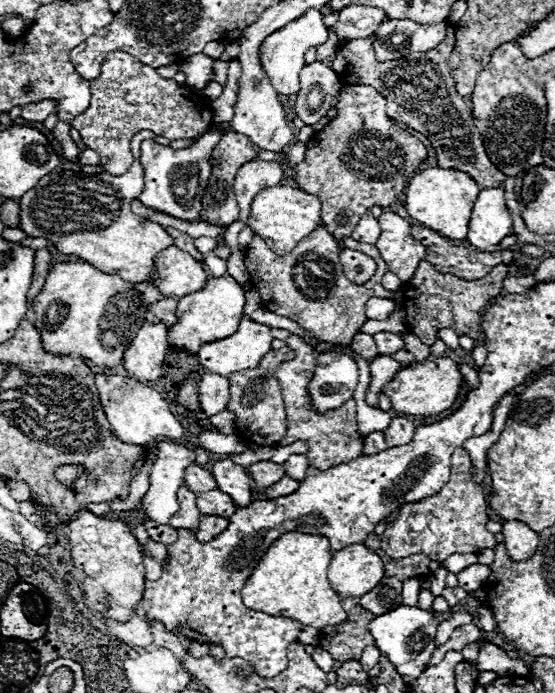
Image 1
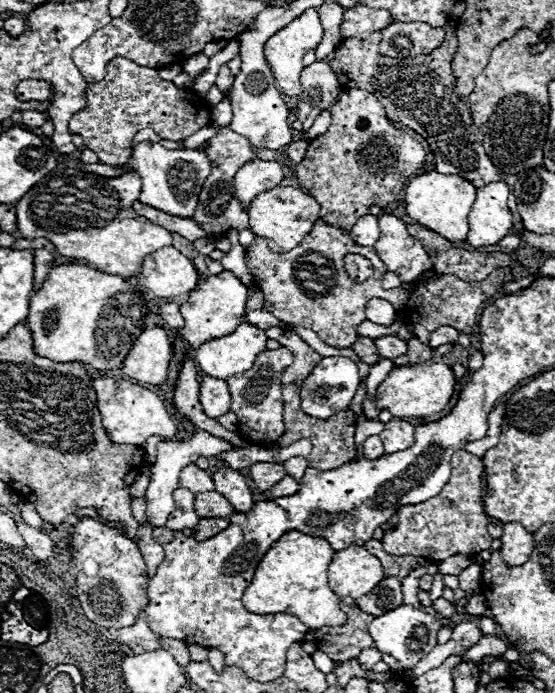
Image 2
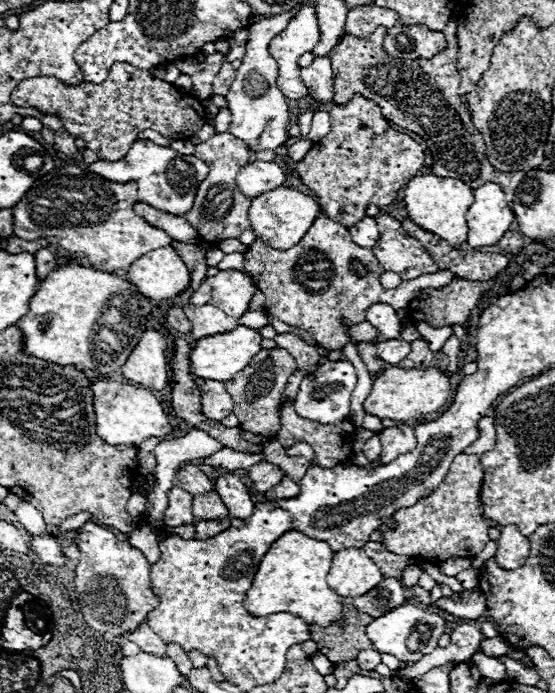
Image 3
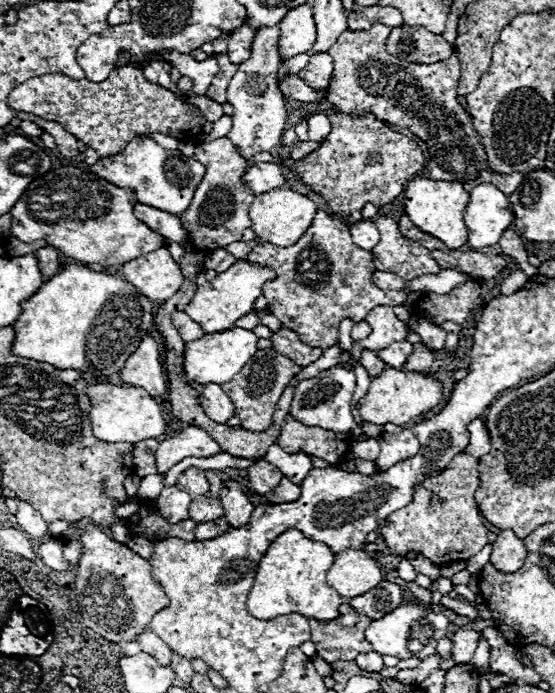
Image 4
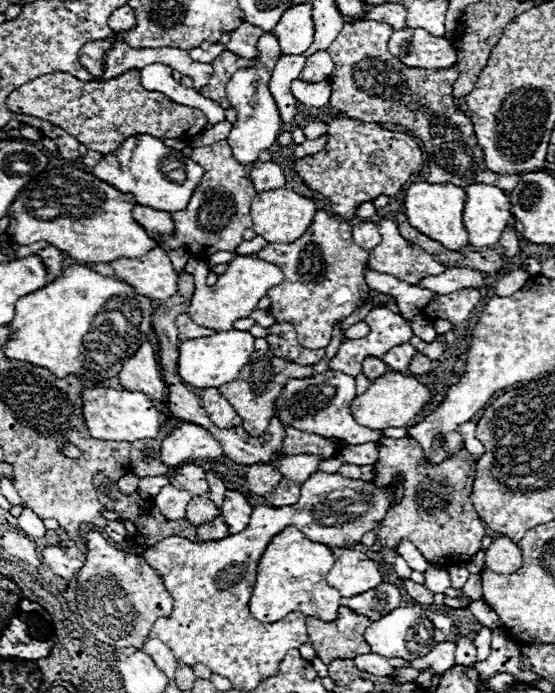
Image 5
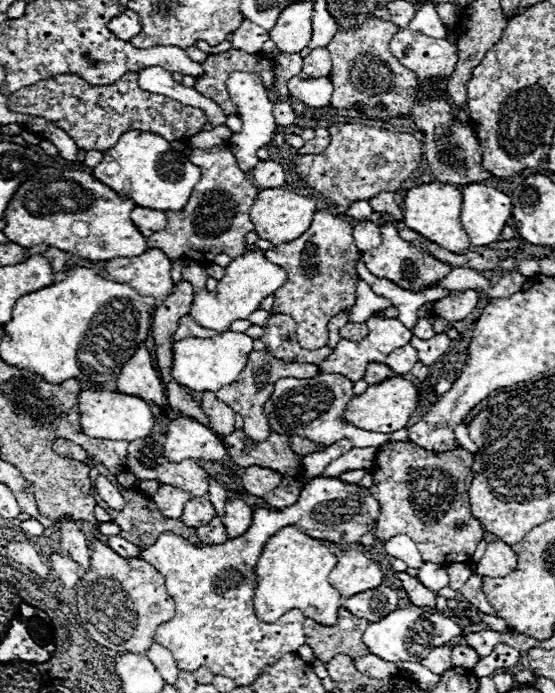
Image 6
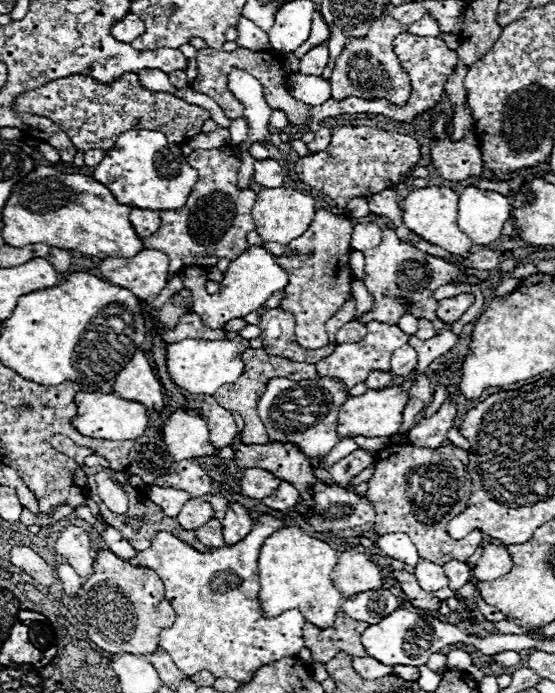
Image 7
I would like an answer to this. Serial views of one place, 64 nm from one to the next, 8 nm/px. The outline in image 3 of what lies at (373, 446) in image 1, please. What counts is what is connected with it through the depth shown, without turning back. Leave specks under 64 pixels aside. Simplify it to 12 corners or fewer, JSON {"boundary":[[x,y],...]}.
{"boundary":[[378,436],[362,446],[368,460],[376,460],[382,452]]}

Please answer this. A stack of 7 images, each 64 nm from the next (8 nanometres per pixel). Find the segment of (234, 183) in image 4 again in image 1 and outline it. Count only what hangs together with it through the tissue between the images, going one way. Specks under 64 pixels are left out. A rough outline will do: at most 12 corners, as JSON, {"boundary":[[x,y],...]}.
{"boundary":[[226,130],[212,150],[200,220],[230,226],[238,168],[256,158],[248,136]]}

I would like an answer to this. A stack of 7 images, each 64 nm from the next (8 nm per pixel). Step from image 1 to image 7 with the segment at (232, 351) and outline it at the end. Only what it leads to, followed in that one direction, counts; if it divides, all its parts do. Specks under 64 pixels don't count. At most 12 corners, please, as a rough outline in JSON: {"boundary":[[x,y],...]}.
{"boundary":[[236,332],[224,340],[186,338],[168,344],[168,376],[190,394],[238,380]]}

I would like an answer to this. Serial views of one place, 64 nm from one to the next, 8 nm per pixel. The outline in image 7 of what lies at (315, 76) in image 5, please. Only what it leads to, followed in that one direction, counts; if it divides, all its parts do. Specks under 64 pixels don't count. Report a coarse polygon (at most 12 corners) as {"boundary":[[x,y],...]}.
{"boundary":[[314,46],[300,58],[298,72],[322,76],[328,62],[328,48]]}

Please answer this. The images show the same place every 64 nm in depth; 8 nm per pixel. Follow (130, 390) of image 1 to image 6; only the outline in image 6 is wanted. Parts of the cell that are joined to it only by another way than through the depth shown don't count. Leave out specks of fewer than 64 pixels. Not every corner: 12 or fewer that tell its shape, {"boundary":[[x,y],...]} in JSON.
{"boundary":[[82,390],[80,428],[90,438],[138,440],[154,416],[138,396]]}

